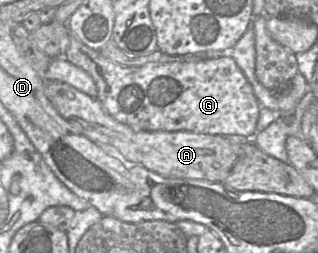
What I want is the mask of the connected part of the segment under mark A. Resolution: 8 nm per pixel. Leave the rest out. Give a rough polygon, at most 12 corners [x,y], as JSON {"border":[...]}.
{"border":[[45,81],[57,112],[98,145],[168,178],[223,183],[244,140],[139,131],[96,98]]}

